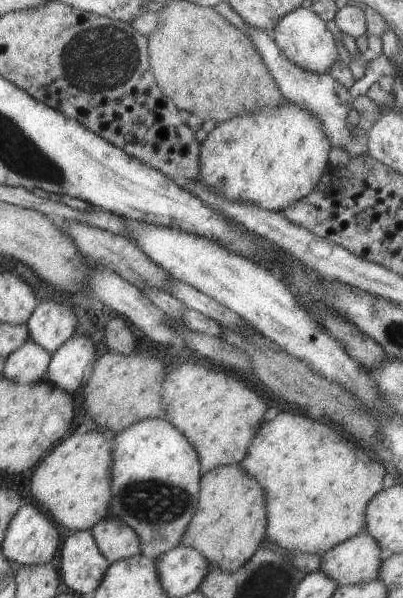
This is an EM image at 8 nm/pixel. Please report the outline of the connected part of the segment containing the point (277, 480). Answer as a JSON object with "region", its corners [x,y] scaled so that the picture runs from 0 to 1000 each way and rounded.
{"region":[[[695,687],[680,702],[655,707],[645,722],[635,722],[610,766],[593,779],[635,799],[655,819],[665,901],[720,925],[739,920],[742,925],[799,930],[829,913],[903,890],[908,846],[933,826],[948,823],[958,796],[953,779],[923,763],[938,761],[903,753],[883,736],[829,719],[816,704],[799,709],[754,692]]]}

